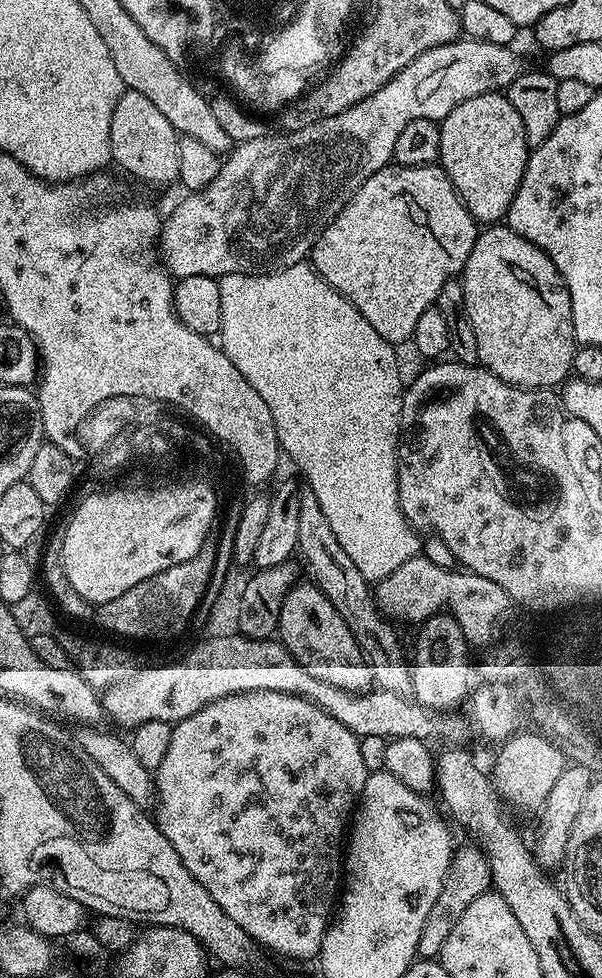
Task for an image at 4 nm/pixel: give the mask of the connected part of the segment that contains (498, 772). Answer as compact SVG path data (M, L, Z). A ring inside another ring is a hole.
M520 730L509 740L503 741L495 752L496 761L493 762L492 768L490 767L490 779L501 801L508 806L513 804L516 808L543 808L550 789L554 787L554 782L558 782L558 777L562 775L562 770L566 766L566 759L559 743L539 730Z

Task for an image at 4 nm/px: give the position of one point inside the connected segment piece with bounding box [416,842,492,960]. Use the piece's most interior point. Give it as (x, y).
(469, 875)

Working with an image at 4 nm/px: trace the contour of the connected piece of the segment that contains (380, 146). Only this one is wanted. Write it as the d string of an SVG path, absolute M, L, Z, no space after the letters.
M457 38L426 50L426 54L418 54L382 90L374 90L370 98L362 98L362 102L350 106L350 110L342 110L342 114L334 114L334 118L322 118L322 122L314 122L306 130L281 131L280 136L266 134L235 145L223 157L217 176L208 187L185 195L185 200L163 221L158 241L163 267L176 278L219 278L226 274L263 276L301 263L311 253L325 226L350 202L362 182L388 167L394 142L398 142L398 134L402 134L406 122L414 122L414 118L439 122L454 106L469 98L478 98L483 92L504 92L522 71L520 60L512 51L509 46Z

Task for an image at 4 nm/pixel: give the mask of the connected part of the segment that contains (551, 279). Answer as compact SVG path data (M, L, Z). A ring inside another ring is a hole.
M507 226L485 227L466 258L462 283L483 367L517 388L552 390L569 379L578 347L570 294L542 249Z

